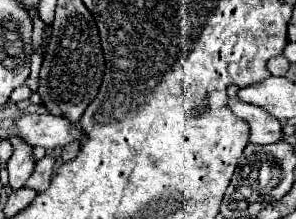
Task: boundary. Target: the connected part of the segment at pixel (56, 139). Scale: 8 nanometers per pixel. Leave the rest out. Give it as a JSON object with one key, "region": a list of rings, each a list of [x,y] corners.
{"region":[[[31,113],[17,119],[17,133],[31,147],[41,145],[45,149],[65,147],[73,141],[83,141],[85,133],[77,125],[69,125],[69,121],[61,115],[51,113]]]}

